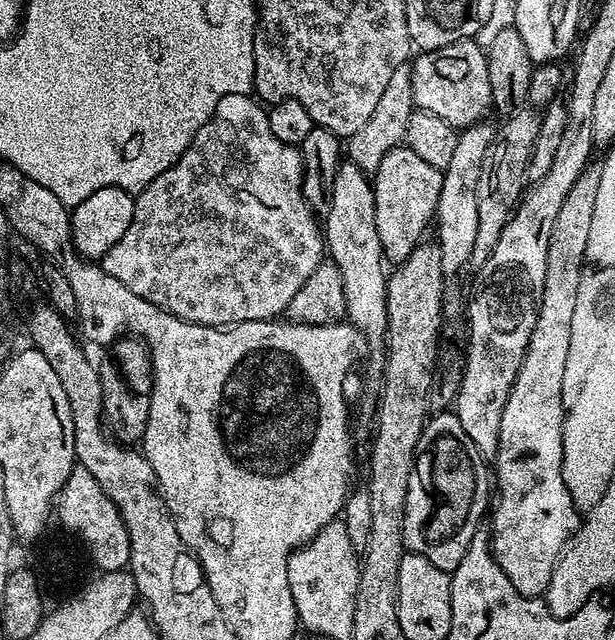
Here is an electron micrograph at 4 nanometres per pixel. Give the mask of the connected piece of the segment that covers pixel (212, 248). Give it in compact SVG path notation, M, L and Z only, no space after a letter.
M250 94L226 95L217 101L217 109L211 114L211 120L199 130L197 137L189 145L189 149L181 158L161 177L157 177L144 191L135 195L135 208L133 209L133 221L129 221L129 229L125 229L125 237L109 249L101 260L101 266L109 277L117 277L121 285L133 289L137 297L145 297L153 305L157 305L162 311L184 319L190 323L199 323L202 327L221 327L238 325L257 321L258 319L274 320L286 312L289 301L309 281L309 277L317 269L317 265L325 259L325 231L317 220L316 212L305 201L303 196L303 156L298 146L277 141L273 137L273 129L269 129L267 111L262 102L256 101Z

